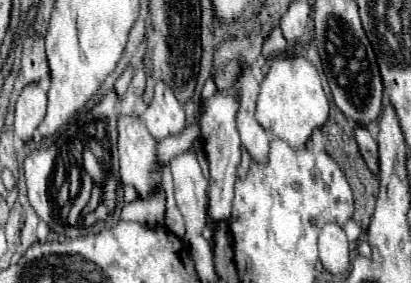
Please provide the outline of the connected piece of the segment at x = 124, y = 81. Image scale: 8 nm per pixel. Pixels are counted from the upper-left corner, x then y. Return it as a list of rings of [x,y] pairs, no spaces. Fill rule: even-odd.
[[[132,65],[118,77],[118,81],[114,83],[114,91],[116,91],[116,95],[118,95],[118,99],[122,99],[124,97],[124,93],[126,93],[126,89],[128,89],[128,83],[130,83],[130,79],[132,79],[132,73],[134,73],[134,69],[132,69]]]

